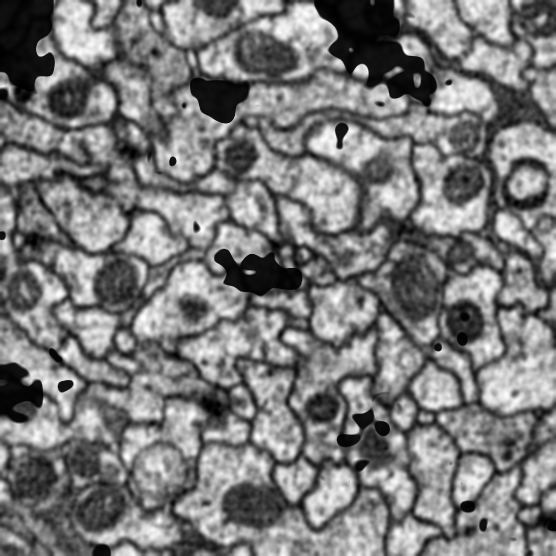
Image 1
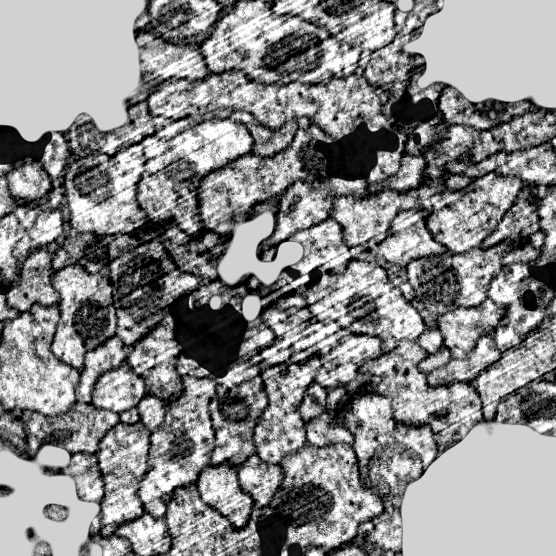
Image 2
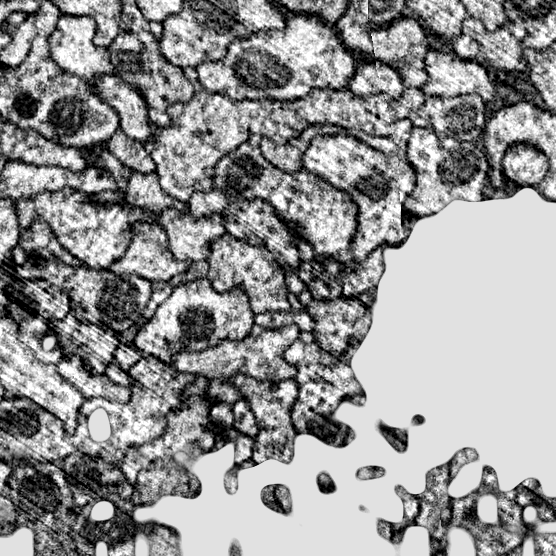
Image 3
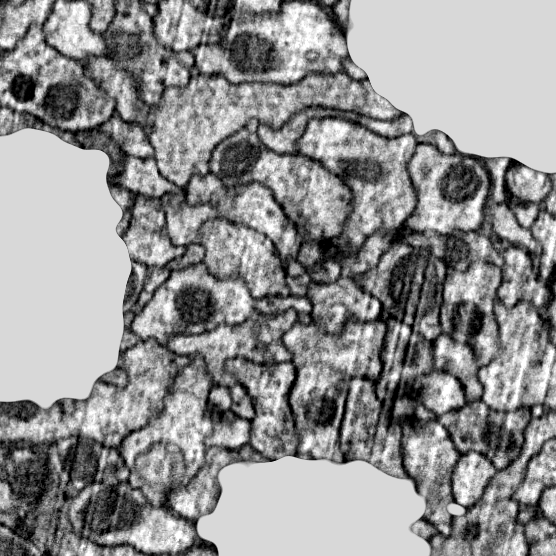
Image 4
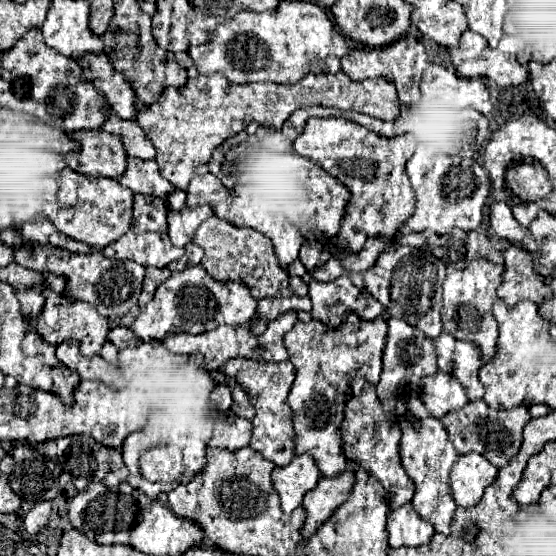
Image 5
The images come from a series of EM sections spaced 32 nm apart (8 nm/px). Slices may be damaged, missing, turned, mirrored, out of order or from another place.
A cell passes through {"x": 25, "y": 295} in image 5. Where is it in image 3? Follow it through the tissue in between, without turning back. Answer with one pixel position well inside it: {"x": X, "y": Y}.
{"x": 34, "y": 303}

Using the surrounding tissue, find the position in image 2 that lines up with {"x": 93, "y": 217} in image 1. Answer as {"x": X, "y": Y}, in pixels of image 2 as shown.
{"x": 462, "y": 217}

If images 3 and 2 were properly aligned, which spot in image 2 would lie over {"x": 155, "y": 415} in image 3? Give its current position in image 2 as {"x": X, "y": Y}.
{"x": 403, "y": 399}

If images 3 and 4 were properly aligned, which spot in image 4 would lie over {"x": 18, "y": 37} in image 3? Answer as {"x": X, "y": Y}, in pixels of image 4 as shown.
{"x": 15, "y": 21}

